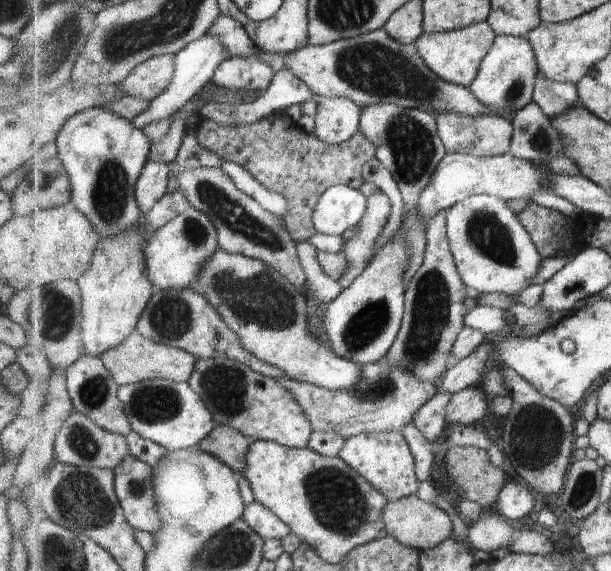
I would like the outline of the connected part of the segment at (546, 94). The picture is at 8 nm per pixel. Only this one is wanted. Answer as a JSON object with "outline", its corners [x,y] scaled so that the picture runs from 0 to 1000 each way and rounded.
{"outline":[[[884,123],[877,130],[874,177],[900,207],[915,203],[930,189],[954,184],[943,147],[899,140]]]}

